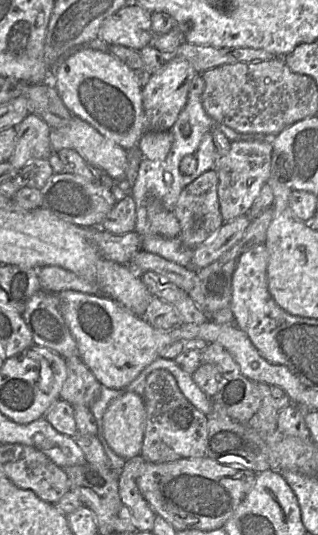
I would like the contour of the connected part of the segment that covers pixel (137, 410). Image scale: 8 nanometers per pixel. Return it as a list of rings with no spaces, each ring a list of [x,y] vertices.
[[[127,392],[113,399],[103,415],[103,435],[110,448],[124,460],[141,452],[145,406],[141,396]]]

